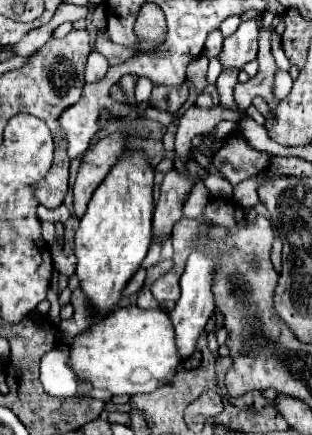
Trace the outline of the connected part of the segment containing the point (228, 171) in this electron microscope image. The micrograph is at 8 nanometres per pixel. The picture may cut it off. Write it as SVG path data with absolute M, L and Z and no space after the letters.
M241 131L231 133L223 143L225 145L215 153L215 167L233 187L243 179L263 177L263 173L269 169L273 155L253 149Z

